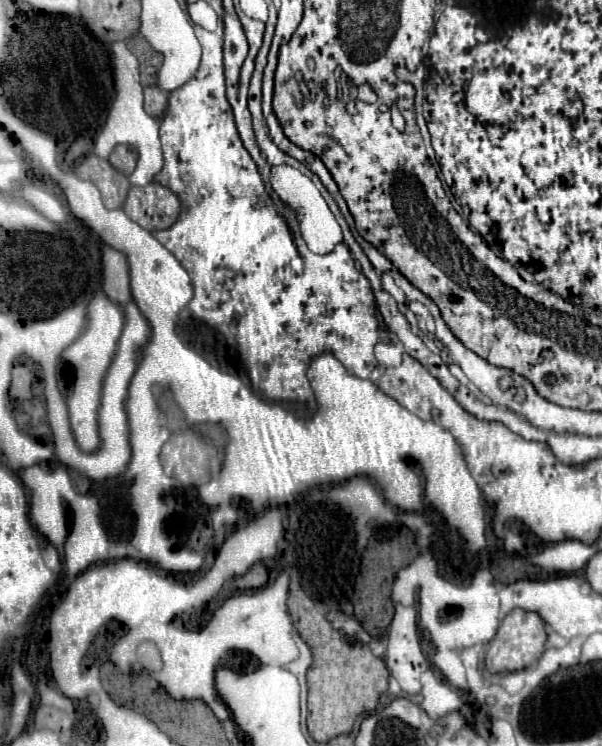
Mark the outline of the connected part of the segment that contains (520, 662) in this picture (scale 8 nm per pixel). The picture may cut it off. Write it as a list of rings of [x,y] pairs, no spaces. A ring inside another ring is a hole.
[[[515,608],[503,618],[495,638],[487,644],[489,648],[485,656],[485,666],[489,672],[511,672],[511,670],[529,668],[541,658],[545,650],[545,642],[547,642],[547,632],[545,632],[545,622],[541,620],[541,616],[537,612]]]

